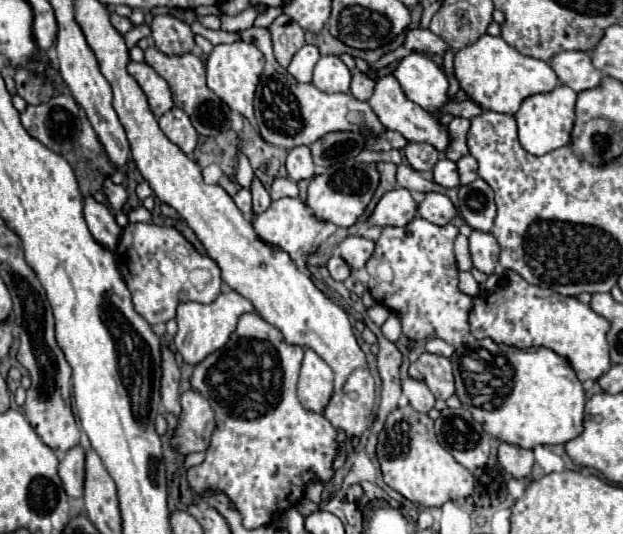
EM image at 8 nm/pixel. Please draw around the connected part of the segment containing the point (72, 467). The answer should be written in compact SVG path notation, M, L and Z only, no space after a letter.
M76 445L66 451L66 457L60 461L58 473L62 485L70 497L82 497L84 489L84 457L86 451L82 445Z

